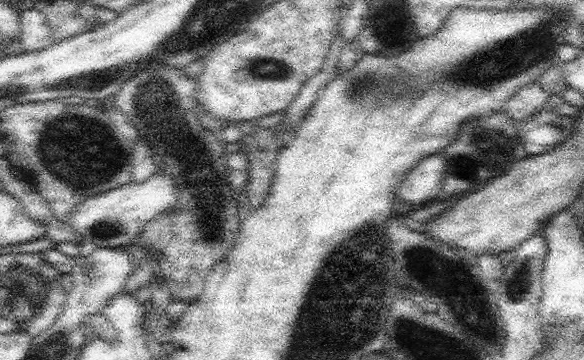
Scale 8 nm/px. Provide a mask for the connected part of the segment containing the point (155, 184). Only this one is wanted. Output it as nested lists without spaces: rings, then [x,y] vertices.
[[[155,171],[144,182],[131,181],[120,188],[83,200],[69,214],[68,223],[74,231],[81,234],[84,242],[94,243],[98,248],[116,248],[136,242],[137,236],[153,218],[173,208],[177,203],[177,196],[179,192],[174,186],[174,176]]]

